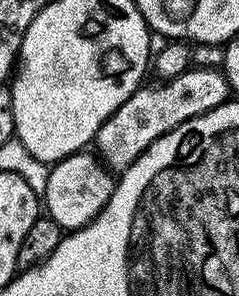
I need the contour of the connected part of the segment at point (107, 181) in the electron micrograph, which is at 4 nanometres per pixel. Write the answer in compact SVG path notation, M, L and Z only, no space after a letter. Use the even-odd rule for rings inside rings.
M81 151L55 162L47 177L46 191L42 194L42 203L47 216L54 219L66 231L80 229L88 225L104 209L113 194L115 178L91 152Z

